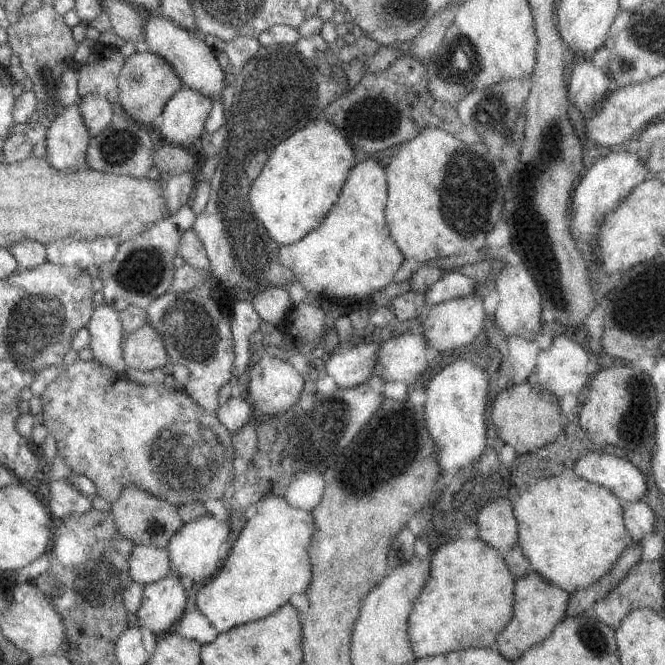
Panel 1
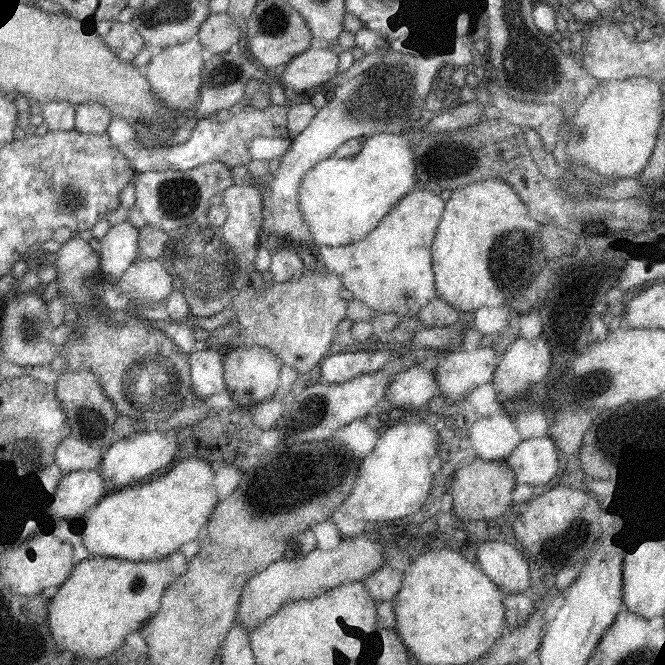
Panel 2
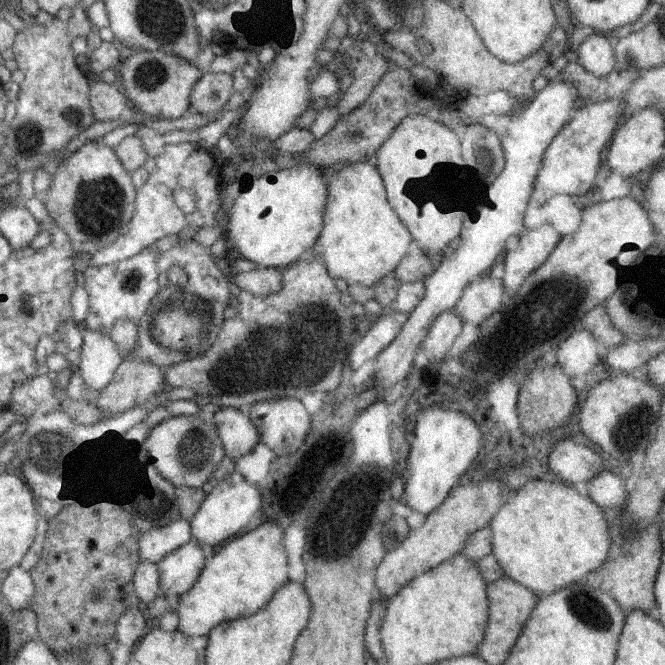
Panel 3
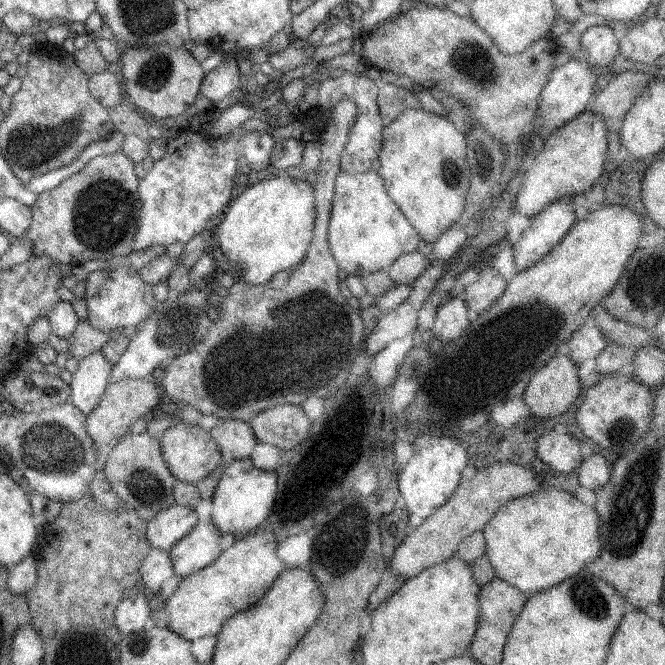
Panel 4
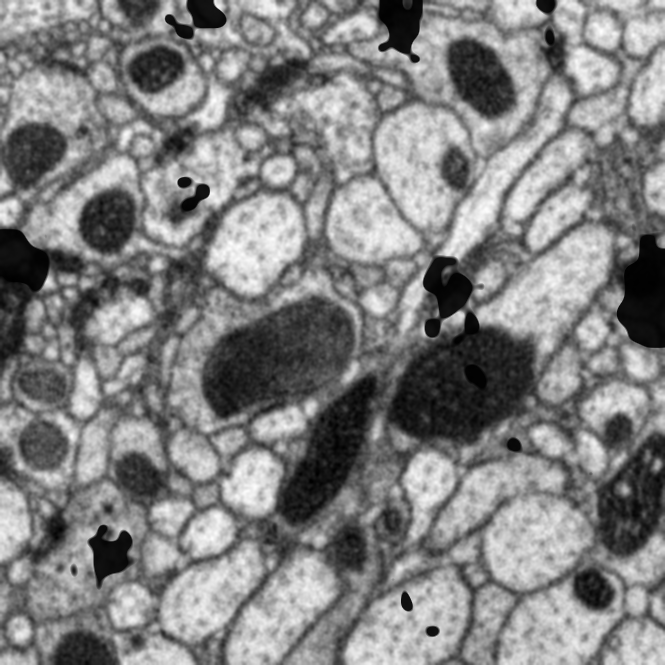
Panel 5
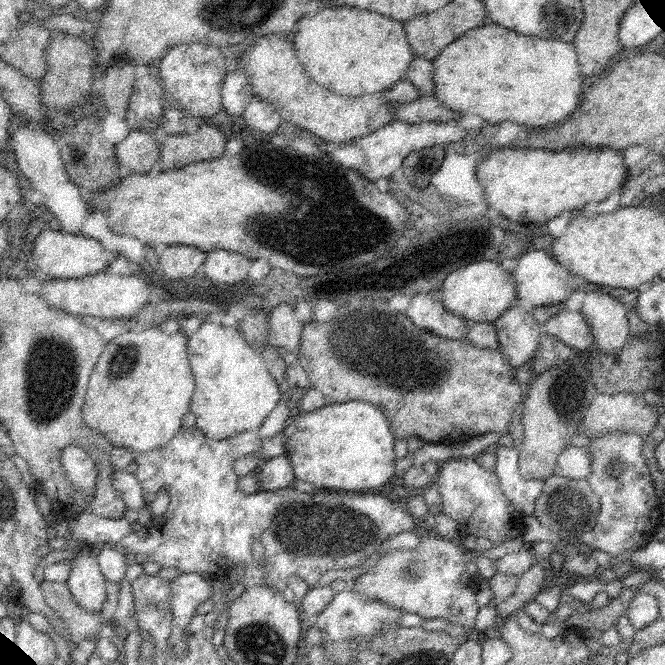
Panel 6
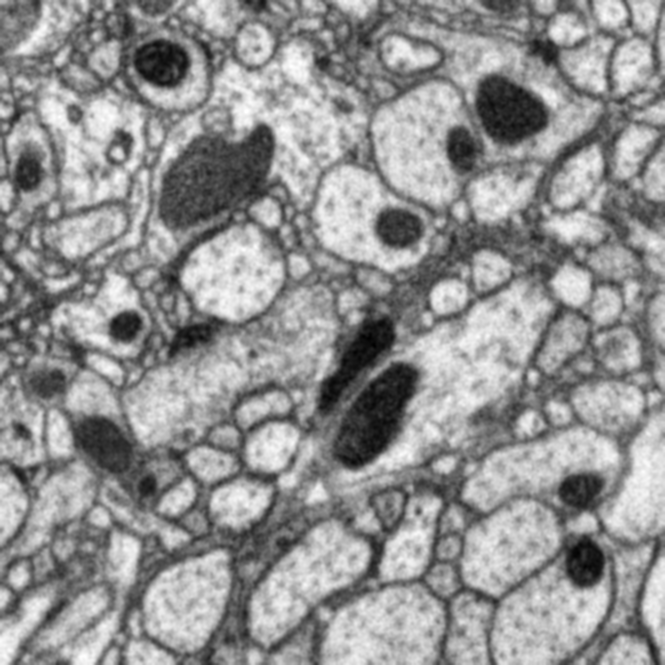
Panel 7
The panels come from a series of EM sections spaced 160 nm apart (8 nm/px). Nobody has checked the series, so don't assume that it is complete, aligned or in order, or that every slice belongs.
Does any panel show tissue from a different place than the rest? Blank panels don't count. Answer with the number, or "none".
none

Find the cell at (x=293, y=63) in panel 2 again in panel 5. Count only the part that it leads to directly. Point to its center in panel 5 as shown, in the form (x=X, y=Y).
(x=232, y=63)

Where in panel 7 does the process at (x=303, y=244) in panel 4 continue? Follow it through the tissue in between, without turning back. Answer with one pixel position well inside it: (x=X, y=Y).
(x=231, y=277)

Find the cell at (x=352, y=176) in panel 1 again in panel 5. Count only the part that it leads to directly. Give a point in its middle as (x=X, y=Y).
(x=361, y=226)

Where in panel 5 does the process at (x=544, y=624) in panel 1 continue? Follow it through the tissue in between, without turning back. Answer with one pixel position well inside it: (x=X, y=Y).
(x=491, y=604)

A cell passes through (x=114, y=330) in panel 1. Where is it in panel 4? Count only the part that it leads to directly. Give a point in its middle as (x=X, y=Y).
(x=87, y=384)

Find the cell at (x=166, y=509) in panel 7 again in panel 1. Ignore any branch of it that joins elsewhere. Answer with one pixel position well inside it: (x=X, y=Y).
(x=146, y=564)

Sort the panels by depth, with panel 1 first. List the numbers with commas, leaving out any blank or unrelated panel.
1, 2, 3, 4, 5, 6, 7

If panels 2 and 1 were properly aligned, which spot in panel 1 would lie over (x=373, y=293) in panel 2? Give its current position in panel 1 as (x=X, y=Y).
(x=352, y=280)

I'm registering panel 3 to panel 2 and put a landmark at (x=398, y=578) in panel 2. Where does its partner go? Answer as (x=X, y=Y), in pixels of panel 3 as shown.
(x=497, y=526)

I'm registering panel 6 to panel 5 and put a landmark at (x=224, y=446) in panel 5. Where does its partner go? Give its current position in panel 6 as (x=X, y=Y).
(x=490, y=332)

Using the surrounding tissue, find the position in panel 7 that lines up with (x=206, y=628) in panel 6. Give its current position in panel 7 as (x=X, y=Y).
(x=207, y=37)

